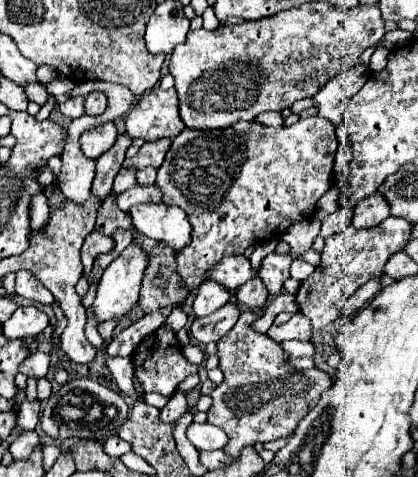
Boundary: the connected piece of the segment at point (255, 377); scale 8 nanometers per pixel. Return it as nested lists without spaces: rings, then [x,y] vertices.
[[[241,311],[235,327],[217,343],[219,369],[225,379],[211,393],[213,405],[207,411],[207,423],[227,433],[229,443],[223,451],[227,451],[233,461],[239,459],[241,449],[247,445],[289,437],[307,411],[319,401],[319,395],[333,383],[331,377],[317,367],[307,371],[295,369],[281,343],[251,327],[259,317],[255,311]]]

